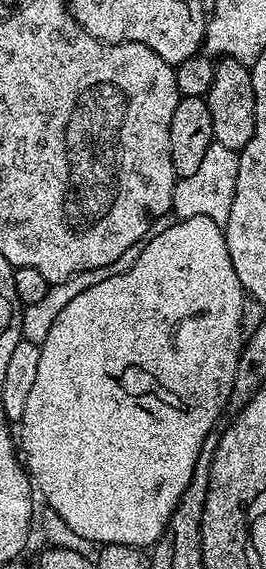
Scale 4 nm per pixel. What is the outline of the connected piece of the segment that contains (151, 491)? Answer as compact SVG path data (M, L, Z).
M199 216L177 219L170 230L157 236L149 235L140 249L138 262L134 262L130 270L102 278L102 282L90 286L90 290L82 290L82 294L78 294L78 298L69 302L66 310L54 318L50 334L46 334L40 345L38 375L34 378L34 387L30 389L30 398L26 401L26 414L22 414L18 422L18 436L22 441L22 456L29 477L35 491L44 495L43 503L53 508L58 518L70 526L70 530L82 534L82 538L90 538L93 546L121 544L148 550L160 540L160 535L170 522L170 514L174 514L174 506L178 506L186 486L190 486L190 478L206 438L213 435L212 427L228 408L228 399L238 370L238 358L246 343L245 334L240 329L245 299L246 293L238 282L238 274L234 274L234 262L230 262L230 250L226 250L223 227L210 218Z

